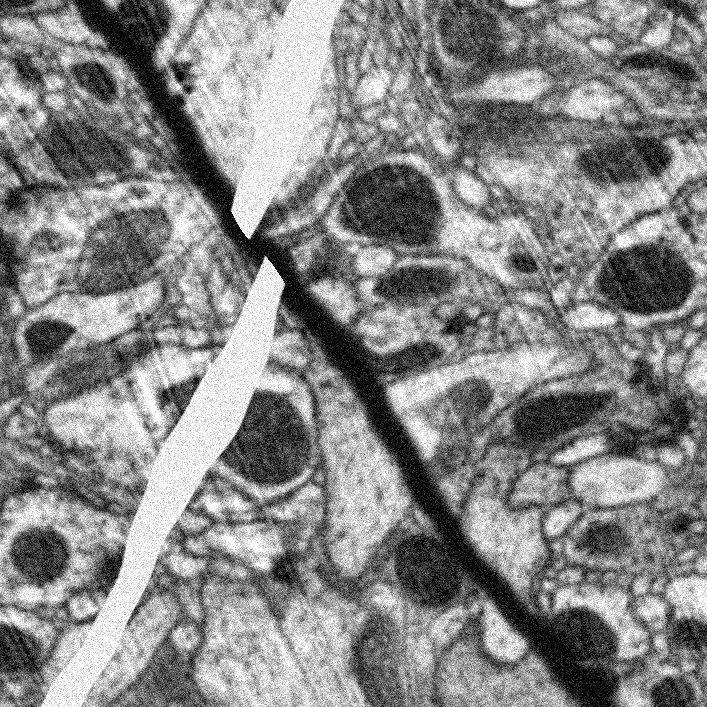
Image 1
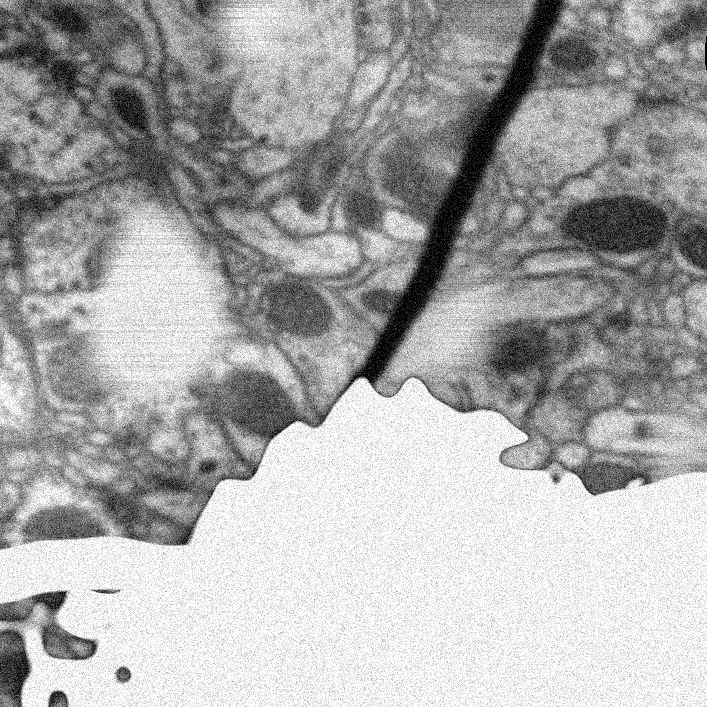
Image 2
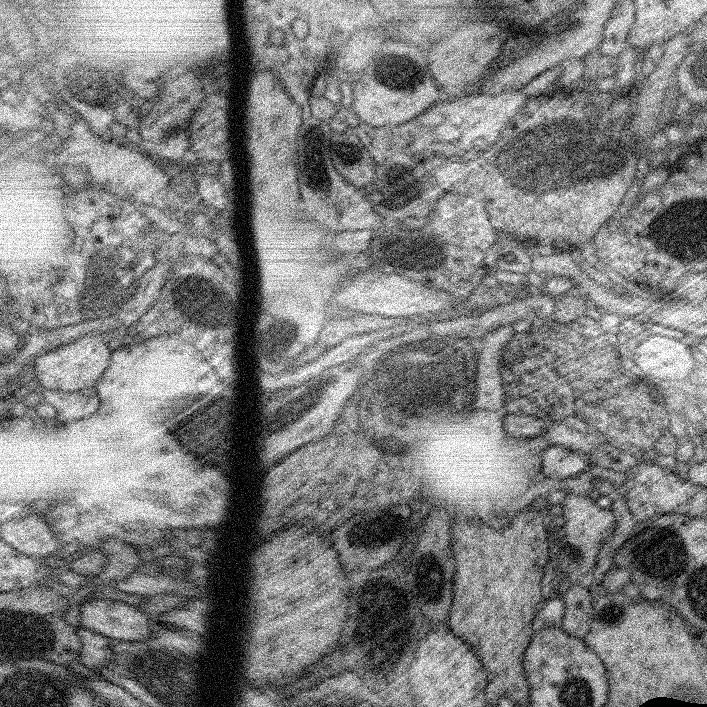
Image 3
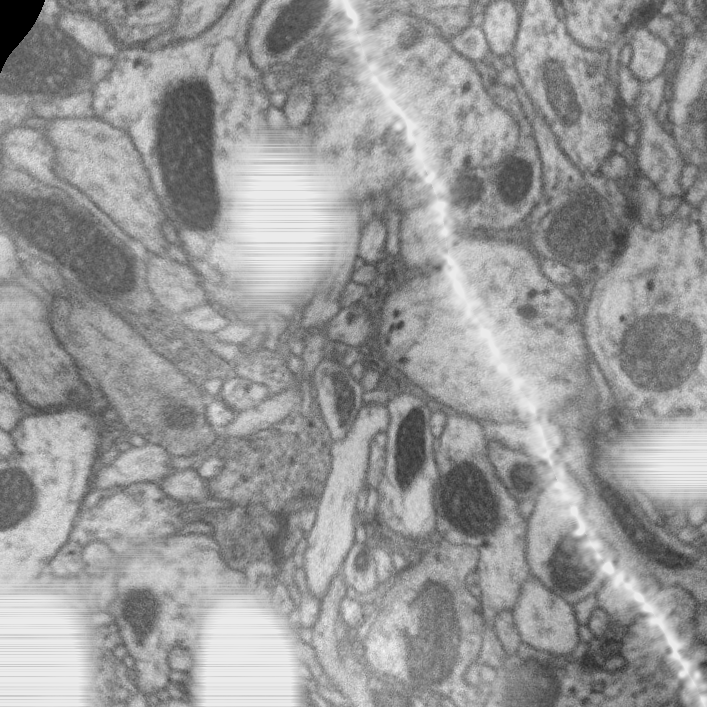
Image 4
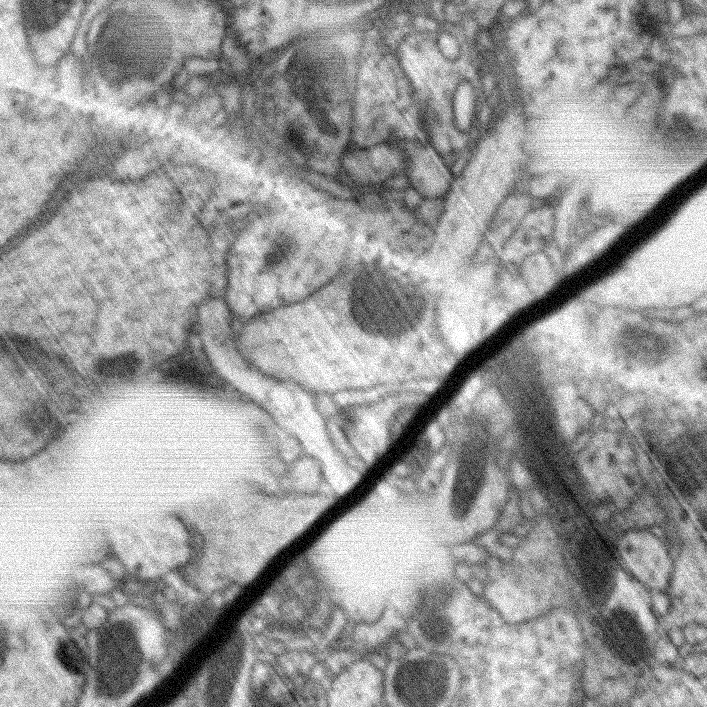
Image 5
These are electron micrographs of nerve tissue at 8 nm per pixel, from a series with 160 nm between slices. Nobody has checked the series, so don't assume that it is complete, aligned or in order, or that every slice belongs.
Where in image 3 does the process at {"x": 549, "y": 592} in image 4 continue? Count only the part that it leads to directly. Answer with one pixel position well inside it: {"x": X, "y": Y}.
{"x": 462, "y": 57}

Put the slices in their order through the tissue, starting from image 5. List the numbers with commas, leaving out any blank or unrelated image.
5, 2, 1, 3, 4

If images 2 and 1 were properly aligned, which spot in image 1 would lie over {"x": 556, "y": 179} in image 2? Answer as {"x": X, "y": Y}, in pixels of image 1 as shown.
{"x": 612, "y": 236}

